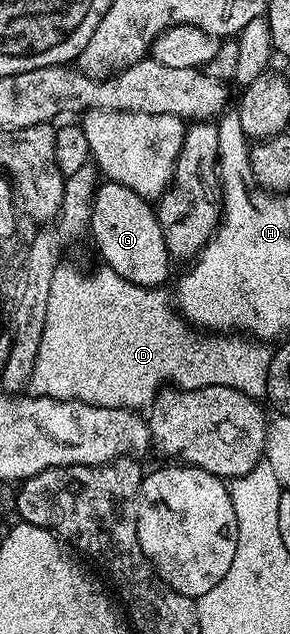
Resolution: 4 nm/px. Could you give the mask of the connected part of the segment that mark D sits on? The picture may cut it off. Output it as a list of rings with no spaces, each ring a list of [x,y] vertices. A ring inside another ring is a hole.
[[[63,262],[55,270],[55,278],[51,278],[51,294],[47,298],[47,326],[43,326],[43,342],[39,342],[39,354],[35,358],[35,370],[31,381],[32,391],[36,395],[50,396],[56,400],[78,400],[84,404],[94,404],[104,408],[132,408],[134,410],[148,409],[156,400],[164,382],[187,390],[207,386],[231,386],[256,401],[260,401],[265,396],[267,370],[271,366],[271,358],[274,353],[274,349],[268,343],[256,338],[246,338],[241,334],[198,334],[186,323],[180,311],[171,303],[170,293],[168,296],[164,287],[144,288],[135,282],[127,282],[127,278],[115,274],[115,270],[111,270],[107,266],[100,267],[94,272],[80,272],[79,269],[72,268],[69,262]]]

